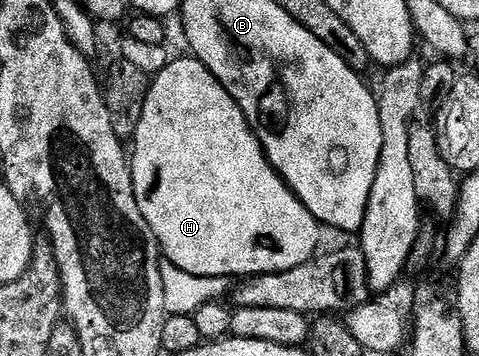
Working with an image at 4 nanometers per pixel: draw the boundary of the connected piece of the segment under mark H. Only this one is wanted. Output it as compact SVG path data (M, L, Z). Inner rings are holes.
M195 56L180 57L169 60L168 66L151 78L148 87L146 107L142 111L142 123L138 123L138 131L134 138L134 144L130 149L130 164L132 167L132 182L134 183L134 195L138 203L138 211L142 211L142 219L150 227L150 231L156 237L156 243L166 261L190 275L200 277L229 277L231 279L247 279L258 277L261 273L281 273L290 271L302 263L312 260L317 256L320 245L320 232L322 226L314 215L303 205L294 190L287 185L284 178L276 172L264 151L264 145L260 141L260 134L246 119L242 107L238 107L236 100L226 91L224 84L210 72L207 67Z

